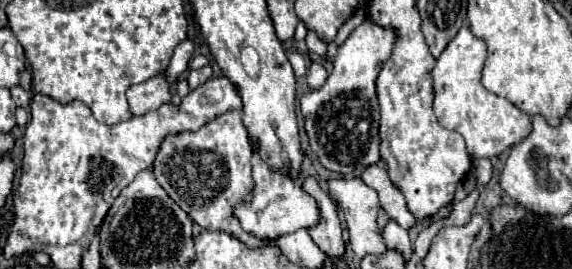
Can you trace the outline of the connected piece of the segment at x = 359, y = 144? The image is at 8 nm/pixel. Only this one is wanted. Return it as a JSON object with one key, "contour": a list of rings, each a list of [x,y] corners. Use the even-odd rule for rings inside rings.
{"contour":[[[365,21],[351,31],[345,43],[339,47],[333,71],[325,85],[311,89],[301,95],[299,107],[305,119],[305,131],[309,137],[309,147],[319,157],[321,165],[343,177],[351,173],[361,173],[363,167],[381,161],[379,155],[379,103],[375,79],[389,59],[393,49],[395,33],[383,29],[373,21]]]}

